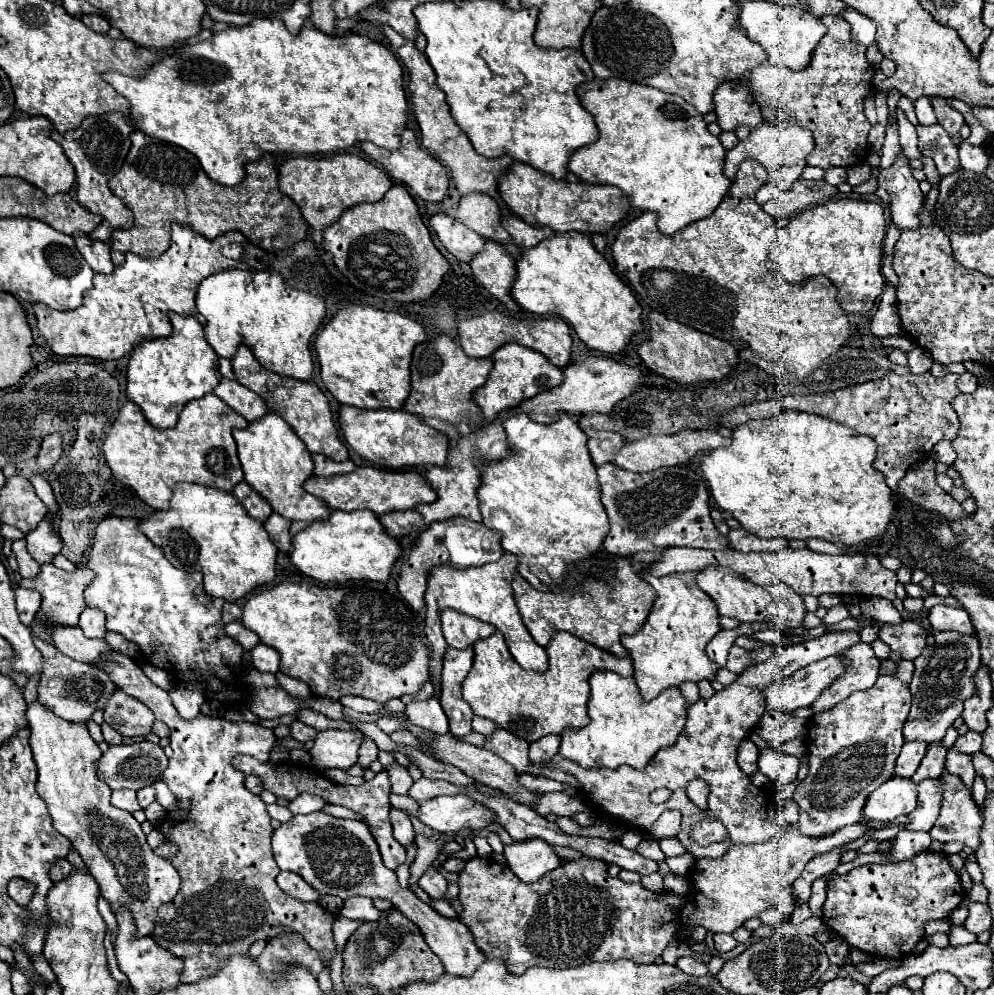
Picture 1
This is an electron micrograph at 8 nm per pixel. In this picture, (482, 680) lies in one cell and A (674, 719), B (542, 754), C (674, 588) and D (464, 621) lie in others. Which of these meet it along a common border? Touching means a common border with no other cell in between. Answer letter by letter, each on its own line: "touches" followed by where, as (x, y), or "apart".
A: touches (588, 696)
B: touches (544, 736)
C: touches (632, 665)
D: touches (484, 638)

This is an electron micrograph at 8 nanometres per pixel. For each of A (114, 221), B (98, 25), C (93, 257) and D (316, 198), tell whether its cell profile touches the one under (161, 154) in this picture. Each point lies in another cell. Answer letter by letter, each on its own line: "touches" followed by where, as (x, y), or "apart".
A: touches (118, 196)
B: apart
C: touches (110, 256)
D: touches (283, 192)

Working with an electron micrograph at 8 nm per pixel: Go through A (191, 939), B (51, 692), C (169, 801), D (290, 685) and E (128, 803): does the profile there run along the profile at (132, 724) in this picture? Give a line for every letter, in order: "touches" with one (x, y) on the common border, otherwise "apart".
A: touches (138, 701)
B: touches (108, 698)
C: apart
D: apart
E: apart

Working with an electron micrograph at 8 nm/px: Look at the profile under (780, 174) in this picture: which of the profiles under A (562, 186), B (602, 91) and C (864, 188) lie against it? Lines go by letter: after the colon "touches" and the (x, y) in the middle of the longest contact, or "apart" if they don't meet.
A: apart
B: touches (723, 166)
C: apart

